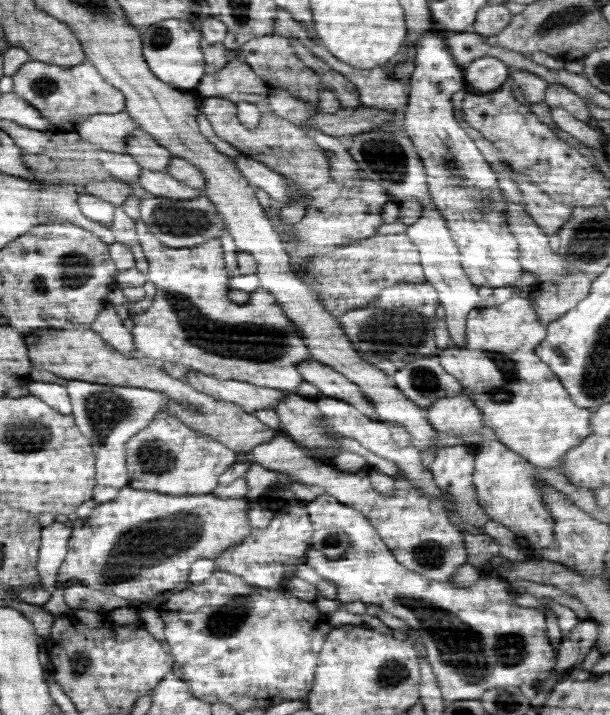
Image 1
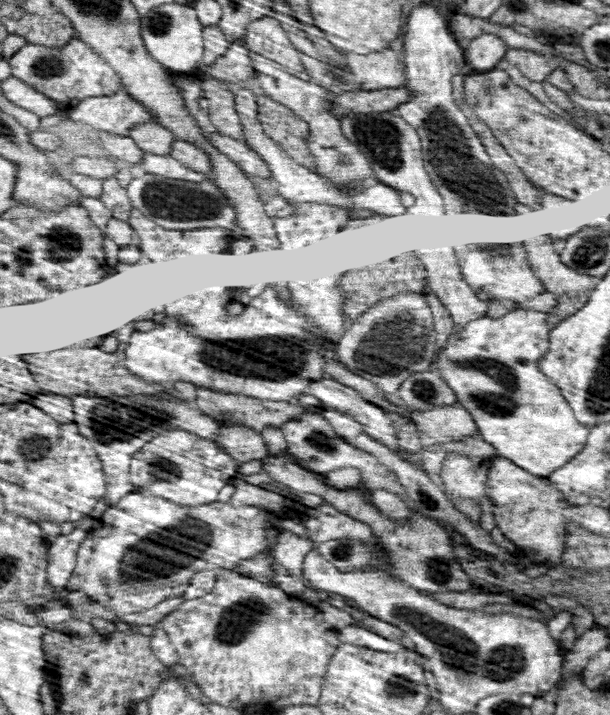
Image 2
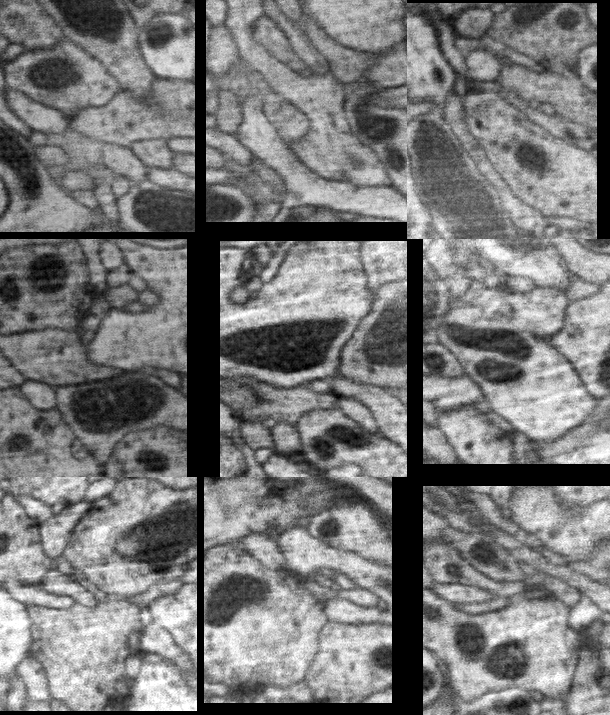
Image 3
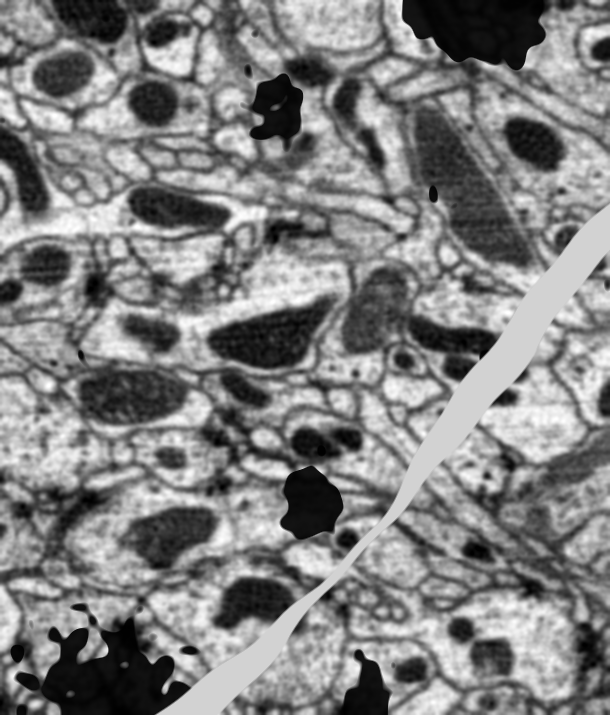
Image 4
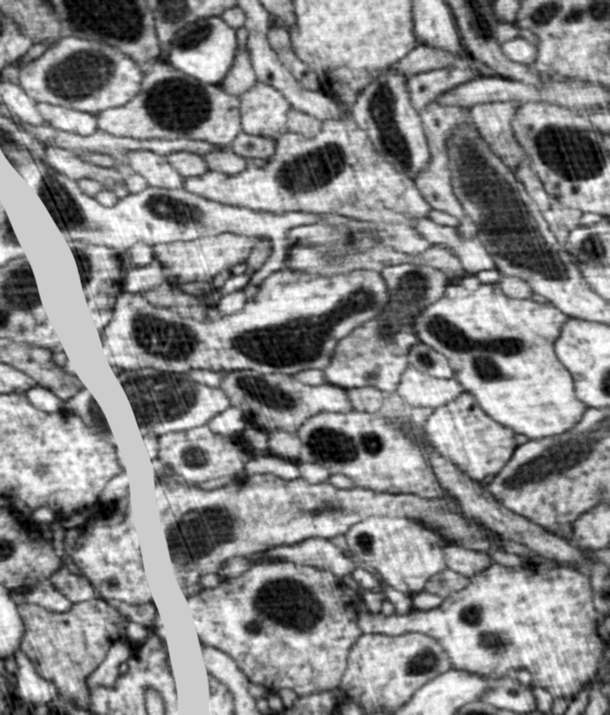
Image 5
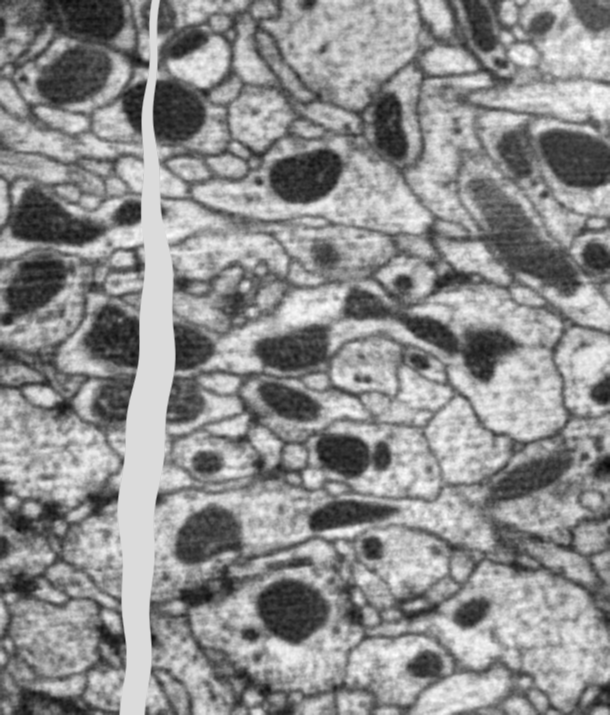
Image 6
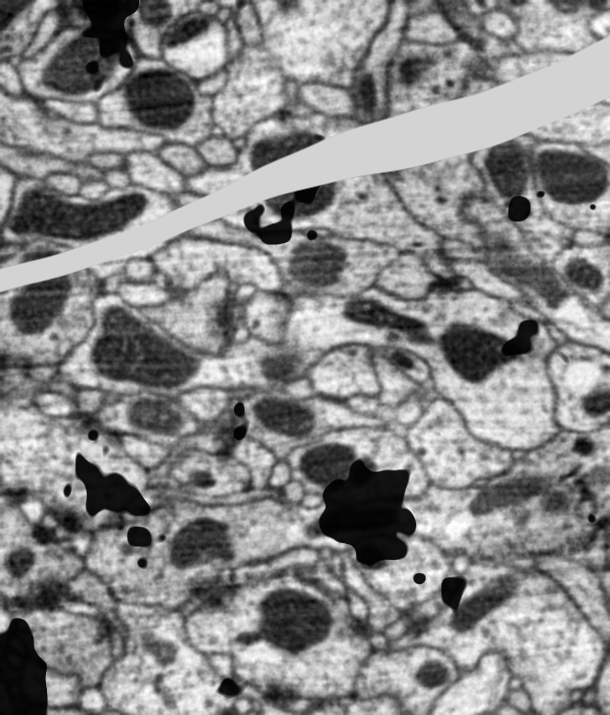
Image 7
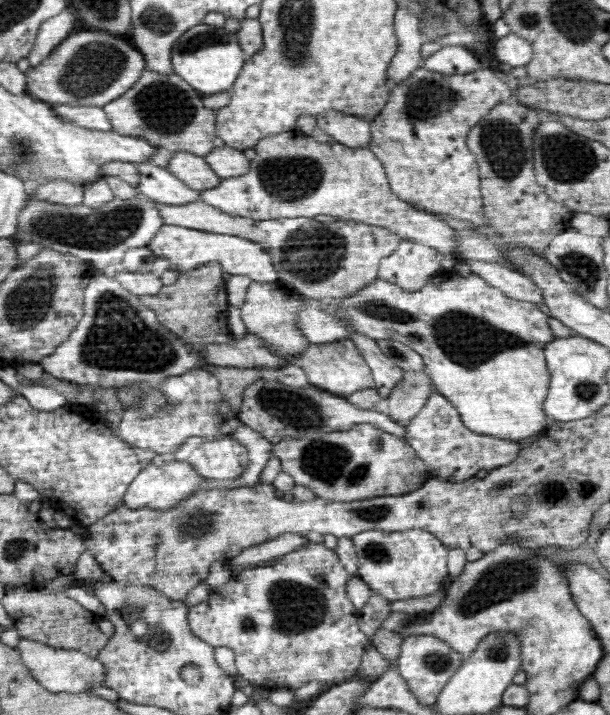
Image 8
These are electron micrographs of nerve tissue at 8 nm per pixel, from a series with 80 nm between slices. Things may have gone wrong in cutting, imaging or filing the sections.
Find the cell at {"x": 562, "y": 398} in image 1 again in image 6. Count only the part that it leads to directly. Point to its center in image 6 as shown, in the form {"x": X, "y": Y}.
{"x": 498, "y": 354}

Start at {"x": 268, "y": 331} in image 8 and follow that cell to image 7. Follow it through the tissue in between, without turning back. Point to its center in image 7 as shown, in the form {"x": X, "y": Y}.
{"x": 264, "y": 315}

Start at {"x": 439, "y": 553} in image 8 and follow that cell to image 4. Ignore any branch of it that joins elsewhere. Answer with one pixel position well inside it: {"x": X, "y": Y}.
{"x": 380, "y": 546}

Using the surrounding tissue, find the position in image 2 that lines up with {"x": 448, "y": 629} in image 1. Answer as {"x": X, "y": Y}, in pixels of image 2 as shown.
{"x": 452, "y": 644}

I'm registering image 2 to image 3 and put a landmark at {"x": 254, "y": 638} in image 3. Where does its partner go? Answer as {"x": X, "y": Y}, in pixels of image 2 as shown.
{"x": 271, "y": 657}

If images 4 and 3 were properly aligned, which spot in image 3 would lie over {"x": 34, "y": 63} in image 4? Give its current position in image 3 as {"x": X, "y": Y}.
{"x": 31, "y": 61}

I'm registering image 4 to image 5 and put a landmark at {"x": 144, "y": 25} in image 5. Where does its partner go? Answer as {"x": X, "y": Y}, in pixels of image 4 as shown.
{"x": 123, "y": 22}

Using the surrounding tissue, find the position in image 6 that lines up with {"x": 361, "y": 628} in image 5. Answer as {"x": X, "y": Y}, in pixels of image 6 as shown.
{"x": 357, "y": 631}

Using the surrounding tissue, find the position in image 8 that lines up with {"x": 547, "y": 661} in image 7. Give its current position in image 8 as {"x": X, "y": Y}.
{"x": 546, "y": 658}

